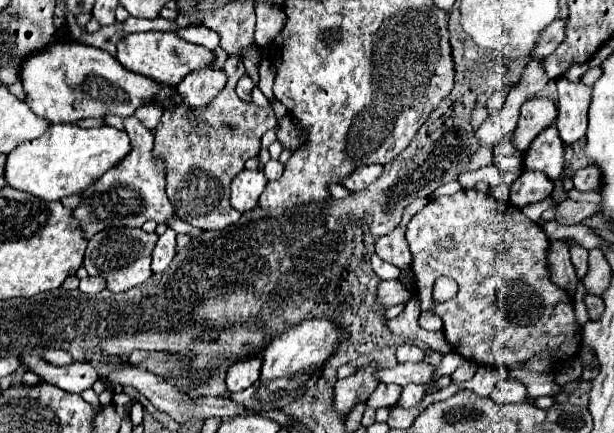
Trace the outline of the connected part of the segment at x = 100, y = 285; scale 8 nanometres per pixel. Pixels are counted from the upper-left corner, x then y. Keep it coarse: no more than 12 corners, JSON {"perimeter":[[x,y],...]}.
{"perimeter":[[83,278],[79,292],[95,294],[105,290],[103,278]]}

